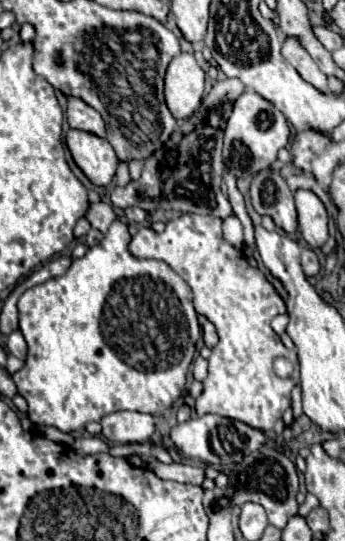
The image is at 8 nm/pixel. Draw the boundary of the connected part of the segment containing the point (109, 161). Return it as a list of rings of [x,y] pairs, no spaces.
[[[68,130],[66,144],[74,162],[94,186],[110,184],[116,174],[118,158],[108,140],[82,130]]]

